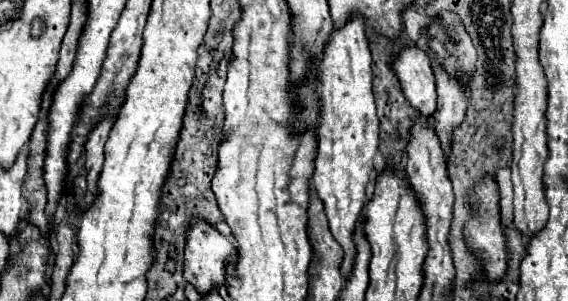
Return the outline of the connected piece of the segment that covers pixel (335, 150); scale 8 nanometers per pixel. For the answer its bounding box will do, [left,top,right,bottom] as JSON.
[312,16,378,278]

